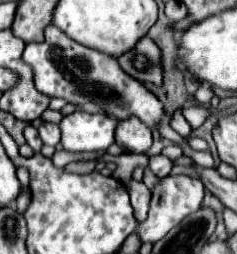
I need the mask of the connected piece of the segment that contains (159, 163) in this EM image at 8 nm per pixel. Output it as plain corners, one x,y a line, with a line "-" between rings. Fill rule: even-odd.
157,154
157,156
151,158
149,168
151,168
159,178
165,178
165,176
169,176
169,172
171,172
171,168
173,168
173,162
171,162
167,156

